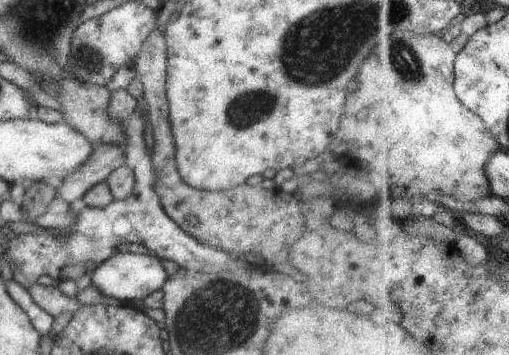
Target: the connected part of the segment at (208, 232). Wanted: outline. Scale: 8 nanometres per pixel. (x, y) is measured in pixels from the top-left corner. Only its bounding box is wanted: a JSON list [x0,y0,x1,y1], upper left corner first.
[131,26,305,282]

